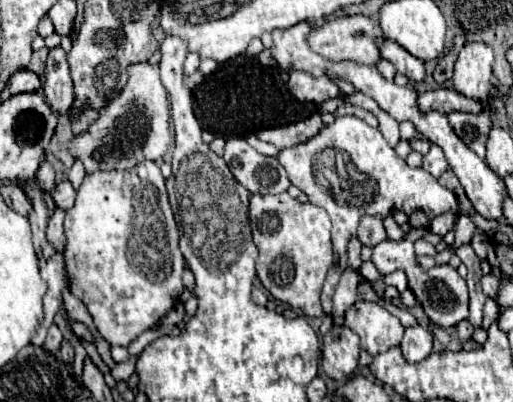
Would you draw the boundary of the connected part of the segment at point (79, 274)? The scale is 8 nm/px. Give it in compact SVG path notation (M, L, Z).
M143 161L127 171L87 173L77 191L75 205L65 215L65 235L65 269L69 289L87 305L99 335L111 347L127 347L143 331L155 327L179 301L183 291L181 273L185 269L185 259L179 251L179 229L167 199L165 177L157 163Z

